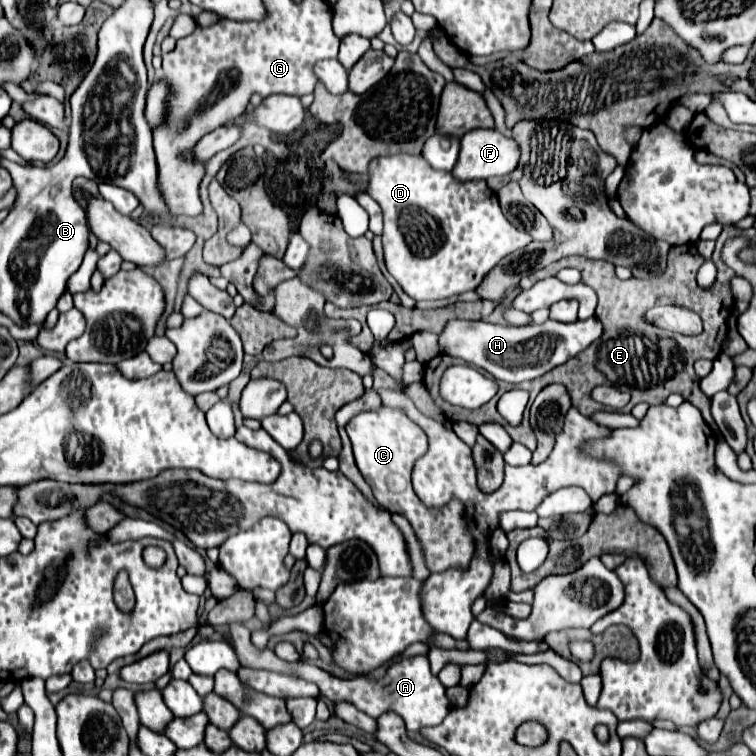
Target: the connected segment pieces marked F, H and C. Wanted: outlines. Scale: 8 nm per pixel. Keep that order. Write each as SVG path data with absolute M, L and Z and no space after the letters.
M475 129L475 131L469 131L461 139L461 161L457 161L453 175L461 181L507 177L519 167L519 157L521 157L521 149L519 149L517 141L503 137L495 129Z
M591 317L587 321L557 323L545 321L541 325L513 327L513 325L493 325L485 321L449 321L445 333L439 335L439 347L451 357L459 357L467 363L473 363L499 381L523 383L543 377L547 371L563 365L571 357L577 357L593 341L603 337L603 325L599 319Z
M381 407L377 411L361 411L347 423L345 429L353 443L355 463L365 481L371 485L377 503L389 513L403 515L417 531L419 539L423 539L431 573L443 573L447 569L469 569L475 551L475 539L469 533L467 521L463 517L461 501L451 501L441 509L427 509L411 489L411 469L415 461L427 451L427 437L421 427L417 427L403 409Z

